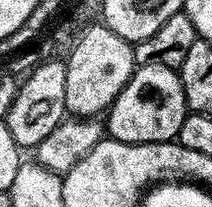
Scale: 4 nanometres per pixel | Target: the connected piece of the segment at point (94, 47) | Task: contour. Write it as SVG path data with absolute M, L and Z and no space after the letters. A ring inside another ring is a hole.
M97 22L85 30L83 38L66 57L65 113L72 118L96 118L107 113L138 67L132 50L129 41L114 34L114 30L103 23Z

